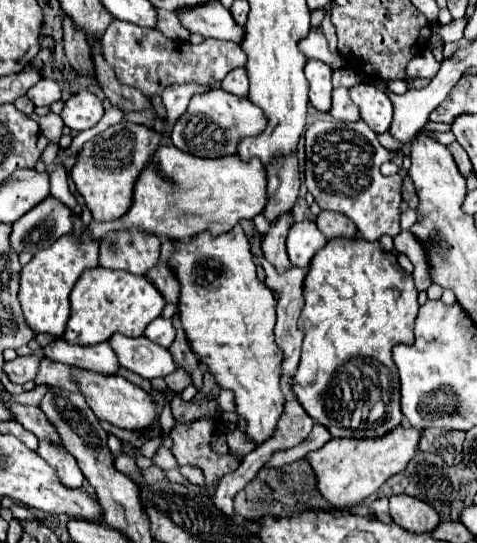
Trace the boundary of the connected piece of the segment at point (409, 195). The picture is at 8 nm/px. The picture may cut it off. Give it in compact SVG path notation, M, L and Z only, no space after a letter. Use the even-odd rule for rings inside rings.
M408 176L404 178L404 186L402 186L402 188L404 188L404 190L402 190L404 202L408 202L408 206L416 210L416 208L418 208L418 194L414 192L414 182L412 182Z

